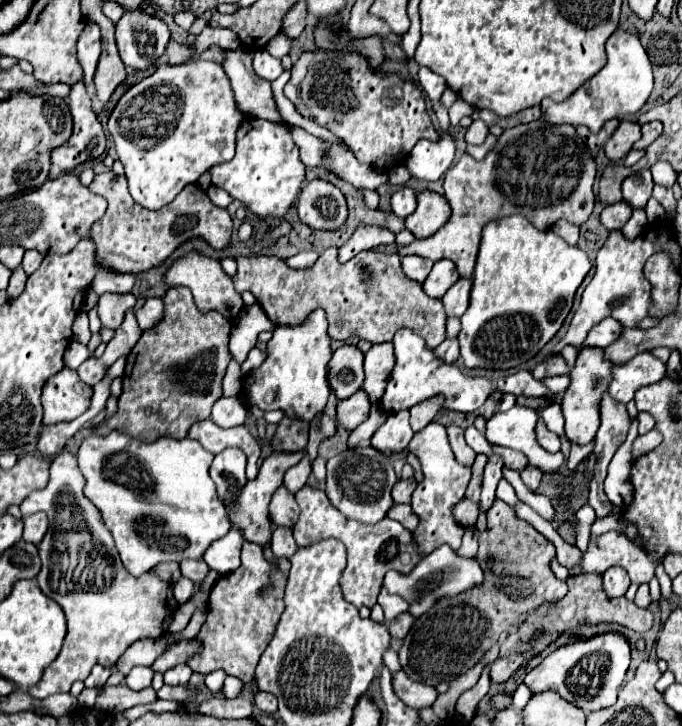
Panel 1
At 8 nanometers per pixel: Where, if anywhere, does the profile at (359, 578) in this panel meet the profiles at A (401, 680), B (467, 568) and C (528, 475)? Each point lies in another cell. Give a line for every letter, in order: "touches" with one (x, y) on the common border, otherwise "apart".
A: apart
B: touches (400, 573)
C: apart

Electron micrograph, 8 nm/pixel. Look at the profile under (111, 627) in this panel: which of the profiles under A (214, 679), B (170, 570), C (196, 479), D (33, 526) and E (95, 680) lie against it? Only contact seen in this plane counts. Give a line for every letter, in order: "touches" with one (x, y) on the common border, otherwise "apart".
A: apart
B: touches (161, 577)
C: touches (104, 522)
D: touches (48, 523)
E: touches (94, 666)

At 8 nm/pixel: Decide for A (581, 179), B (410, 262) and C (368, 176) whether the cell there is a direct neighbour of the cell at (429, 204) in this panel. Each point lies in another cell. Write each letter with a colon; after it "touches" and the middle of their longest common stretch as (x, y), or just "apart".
A: touches (445, 221)
B: apart
C: apart

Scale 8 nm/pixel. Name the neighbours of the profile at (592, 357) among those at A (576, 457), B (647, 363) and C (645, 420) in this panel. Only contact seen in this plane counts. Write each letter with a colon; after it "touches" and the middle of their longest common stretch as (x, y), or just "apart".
A: touches (582, 444)
B: touches (610, 377)
C: apart

